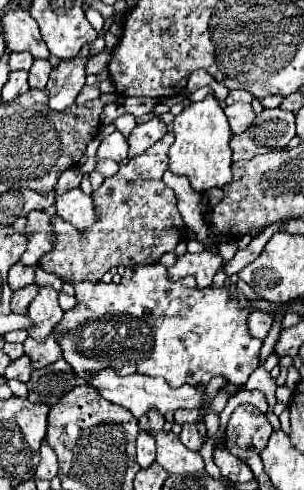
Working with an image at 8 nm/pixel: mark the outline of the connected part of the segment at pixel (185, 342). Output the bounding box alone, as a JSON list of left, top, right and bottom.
[52,264,262,388]

